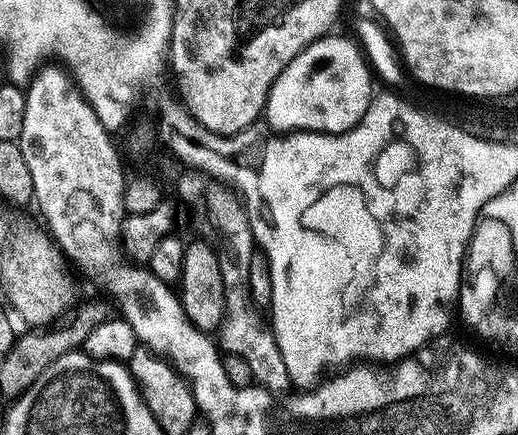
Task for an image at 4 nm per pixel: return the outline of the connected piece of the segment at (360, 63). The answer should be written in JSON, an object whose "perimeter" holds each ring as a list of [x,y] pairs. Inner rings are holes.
{"perimeter":[[[328,34],[299,52],[269,90],[265,120],[276,133],[347,132],[361,122],[373,99],[373,69],[354,39]]]}

